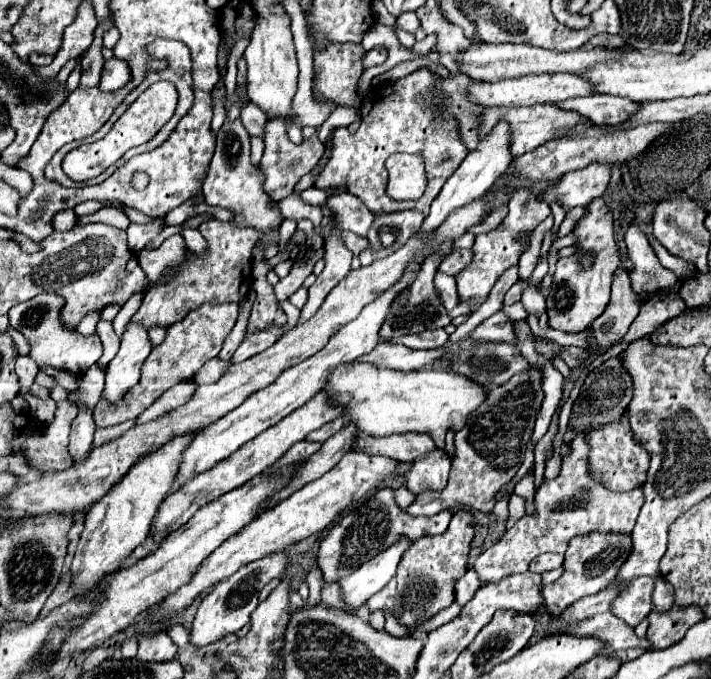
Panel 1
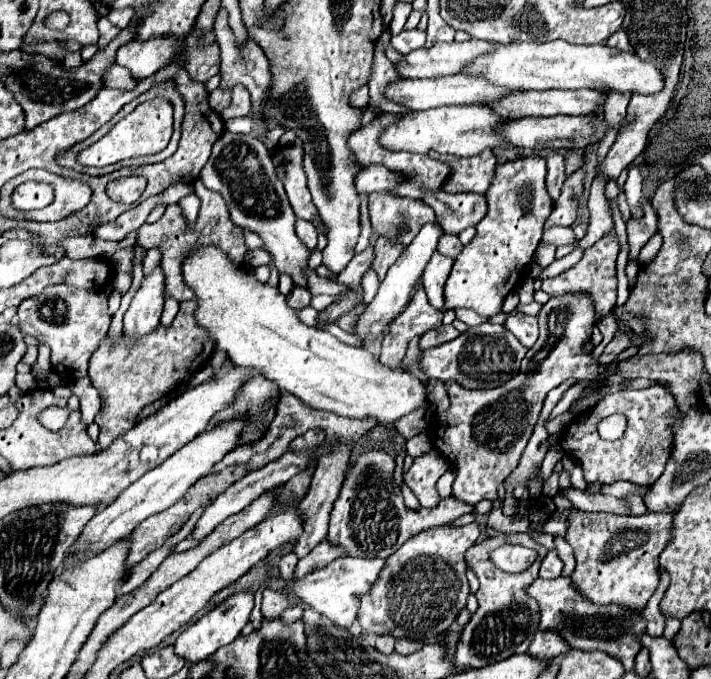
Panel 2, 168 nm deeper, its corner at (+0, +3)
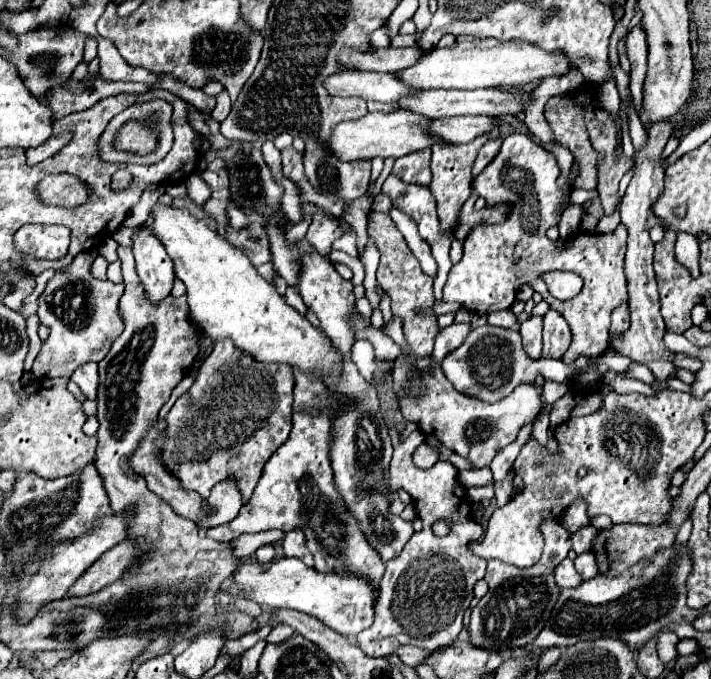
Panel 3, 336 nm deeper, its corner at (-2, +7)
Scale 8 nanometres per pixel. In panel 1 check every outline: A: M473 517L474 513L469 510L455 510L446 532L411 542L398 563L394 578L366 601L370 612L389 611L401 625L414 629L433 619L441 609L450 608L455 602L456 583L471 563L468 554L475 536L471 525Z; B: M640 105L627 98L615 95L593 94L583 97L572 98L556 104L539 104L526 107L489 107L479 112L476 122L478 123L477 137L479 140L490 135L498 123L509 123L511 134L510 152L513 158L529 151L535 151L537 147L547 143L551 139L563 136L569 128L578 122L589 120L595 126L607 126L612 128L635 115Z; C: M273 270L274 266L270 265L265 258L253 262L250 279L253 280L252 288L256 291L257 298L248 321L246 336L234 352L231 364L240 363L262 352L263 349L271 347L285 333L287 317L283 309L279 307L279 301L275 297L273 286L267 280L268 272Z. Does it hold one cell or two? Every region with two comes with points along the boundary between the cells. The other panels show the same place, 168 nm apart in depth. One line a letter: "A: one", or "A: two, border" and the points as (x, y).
A: one
B: two, border (555, 106), (564, 110), (574, 110), (587, 119)
C: two, border (284, 326), (268, 325), (264, 328), (247, 332)

